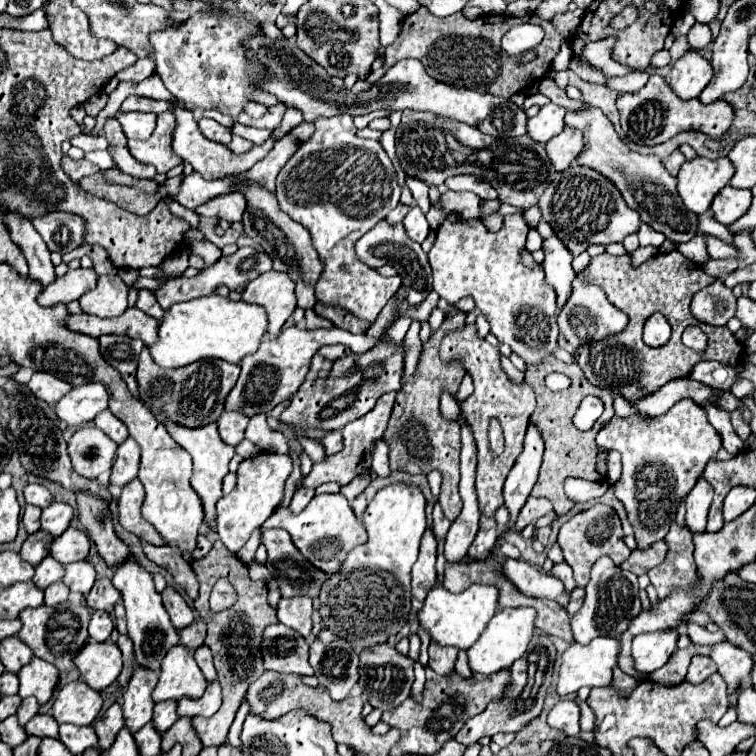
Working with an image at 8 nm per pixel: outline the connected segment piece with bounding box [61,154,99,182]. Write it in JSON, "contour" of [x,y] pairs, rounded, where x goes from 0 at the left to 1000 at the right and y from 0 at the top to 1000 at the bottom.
{"contour":[[[83,204],[83,209],[81,209],[81,222],[83,222],[86,230],[94,233],[97,241],[104,241],[107,235],[112,235],[118,230],[131,228],[131,222],[126,217],[120,217],[120,214],[115,214],[112,209],[110,212],[97,212],[89,204]]]}

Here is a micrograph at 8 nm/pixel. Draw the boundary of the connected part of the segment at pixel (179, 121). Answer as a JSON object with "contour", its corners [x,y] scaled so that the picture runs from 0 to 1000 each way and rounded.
{"contour":[[[226,135],[226,146],[229,146],[229,151],[231,151],[229,201],[237,204],[245,214],[250,214],[258,228],[263,228],[269,235],[276,235],[276,238],[282,238],[282,235],[298,235],[298,233],[303,233],[303,230],[319,230],[319,228],[329,225],[329,220],[335,220],[340,212],[351,209],[353,201],[356,201],[356,198],[361,196],[361,190],[366,188],[364,180],[358,177],[351,190],[335,193],[327,204],[316,204],[316,206],[313,206],[313,204],[308,204],[298,190],[287,190],[287,188],[282,188],[282,185],[274,185],[274,183],[263,175],[261,159],[258,159],[253,143],[247,143],[247,140],[242,140],[242,138]]]}

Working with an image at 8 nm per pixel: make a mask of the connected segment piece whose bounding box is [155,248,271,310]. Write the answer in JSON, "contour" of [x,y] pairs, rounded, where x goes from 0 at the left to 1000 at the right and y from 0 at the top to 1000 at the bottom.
{"contour":[[[316,328],[311,336],[306,339],[292,339],[282,352],[274,352],[271,357],[266,357],[261,365],[255,368],[229,368],[224,373],[218,373],[210,384],[205,384],[208,389],[208,397],[213,402],[216,410],[224,410],[229,402],[234,399],[242,399],[242,397],[255,397],[255,394],[266,394],[266,392],[276,392],[284,386],[287,378],[298,376],[303,384],[311,384],[311,386],[321,386],[324,378],[337,370],[340,365],[345,365],[348,360],[358,357],[358,344],[356,339],[351,339],[351,333],[343,333],[337,328]]]}

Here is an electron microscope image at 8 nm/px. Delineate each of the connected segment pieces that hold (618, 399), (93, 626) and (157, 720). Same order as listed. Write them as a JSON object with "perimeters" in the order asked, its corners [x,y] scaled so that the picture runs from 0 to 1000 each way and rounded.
{"perimeters":[[[[813,524],[813,548],[816,550],[835,550],[837,545],[843,545],[843,540],[832,537],[832,532],[824,524]]],[[[126,807],[120,812],[120,825],[118,825],[118,849],[139,849],[149,836],[149,817],[142,810]]],[[[218,926],[205,931],[205,944],[202,944],[202,958],[208,958],[208,966],[216,971],[218,966],[226,963],[226,958],[234,952],[234,929],[231,926]]]]}

